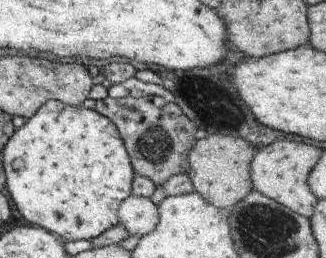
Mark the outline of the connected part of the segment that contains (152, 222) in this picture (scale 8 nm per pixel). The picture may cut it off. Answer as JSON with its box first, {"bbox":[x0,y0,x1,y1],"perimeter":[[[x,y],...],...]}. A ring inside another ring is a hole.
{"bbox":[119,195,160,236],"perimeter":[[[130,195],[128,199],[120,205],[119,214],[120,223],[127,228],[129,236],[147,235],[156,228],[157,224],[160,223],[160,208],[153,203],[151,198]]]}

